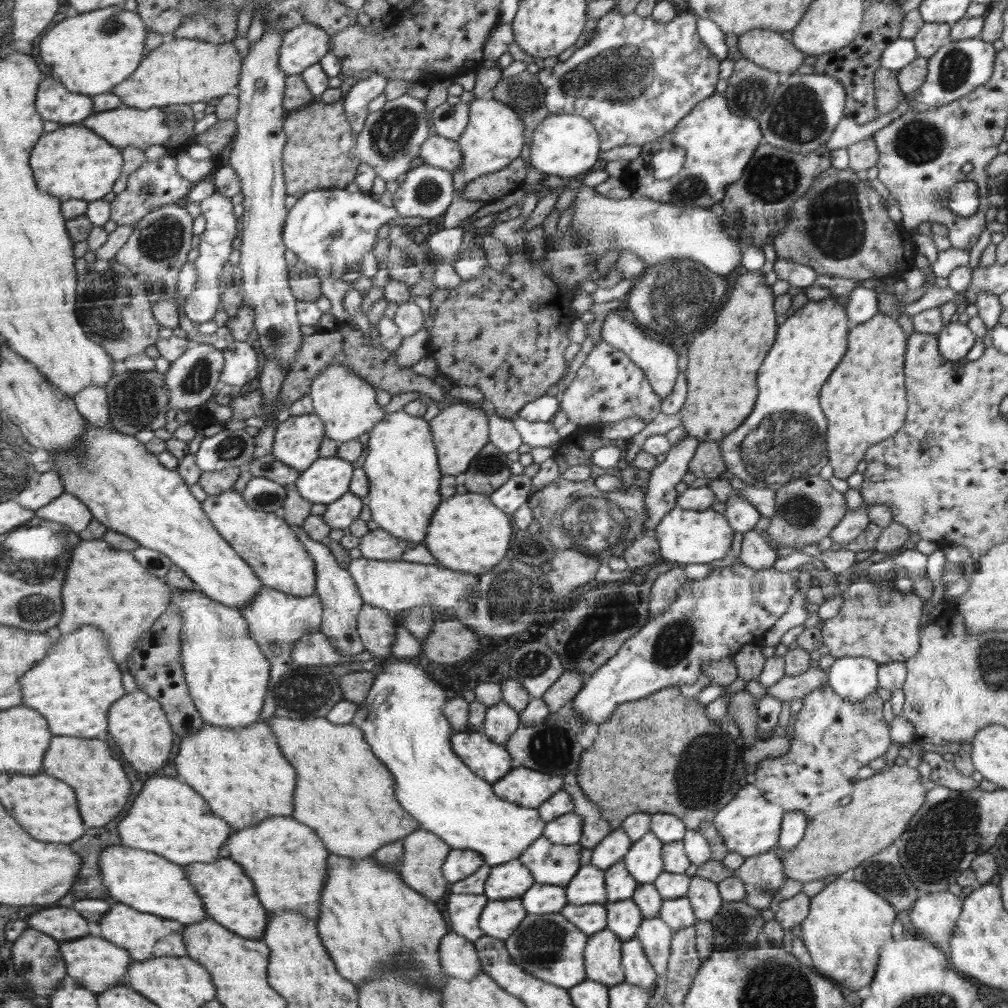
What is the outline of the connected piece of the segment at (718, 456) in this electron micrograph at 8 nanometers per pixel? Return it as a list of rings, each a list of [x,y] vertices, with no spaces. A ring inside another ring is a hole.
[[[702,441],[690,460],[688,471],[700,479],[720,479],[726,471],[718,441]]]

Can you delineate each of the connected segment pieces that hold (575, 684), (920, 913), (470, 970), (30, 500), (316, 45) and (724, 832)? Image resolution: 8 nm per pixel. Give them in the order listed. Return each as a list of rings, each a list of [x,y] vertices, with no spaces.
[[[564,671],[558,682],[551,687],[550,691],[542,695],[541,698],[548,705],[550,712],[556,712],[564,704],[573,700],[574,696],[582,690],[582,686],[584,686],[587,679],[582,673],[578,673],[578,671]]]
[[[950,891],[942,894],[928,894],[916,900],[910,920],[920,936],[930,938],[933,942],[948,940],[954,934],[956,920],[960,918],[962,900]]]
[[[454,931],[442,938],[439,958],[448,978],[469,981],[479,974],[482,967],[475,945]]]
[[[56,469],[37,474],[17,498],[26,508],[39,511],[66,494],[67,484]]]
[[[304,23],[287,30],[279,54],[279,67],[287,76],[299,75],[330,52],[331,38],[319,25]]]
[[[747,783],[740,787],[734,798],[724,808],[718,810],[712,822],[728,850],[746,858],[775,850],[779,843],[782,814],[784,814],[782,806],[766,800],[754,783]]]

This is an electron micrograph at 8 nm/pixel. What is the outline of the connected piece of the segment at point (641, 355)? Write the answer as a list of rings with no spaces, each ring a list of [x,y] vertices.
[[[623,308],[611,310],[606,314],[605,321],[602,322],[602,341],[614,345],[615,348],[622,349],[639,368],[644,370],[651,388],[660,396],[661,402],[668,398],[674,391],[674,384],[679,376],[677,366],[678,354],[668,345],[652,340],[645,330],[640,328],[630,316],[623,311]]]

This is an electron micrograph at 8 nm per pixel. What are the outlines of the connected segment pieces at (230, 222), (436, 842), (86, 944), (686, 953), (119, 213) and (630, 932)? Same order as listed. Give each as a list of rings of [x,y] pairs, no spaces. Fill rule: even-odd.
[[[218,190],[210,195],[200,204],[202,214],[207,220],[207,228],[201,235],[201,244],[198,246],[200,255],[196,259],[198,266],[198,274],[200,280],[196,285],[196,291],[186,298],[184,305],[184,313],[190,320],[194,320],[196,324],[203,324],[215,320],[215,316],[219,314],[223,308],[223,296],[226,286],[223,283],[224,270],[232,252],[234,252],[234,240],[238,236],[238,220],[234,214],[234,202],[232,198],[222,195]]]
[[[418,828],[403,839],[403,857],[398,872],[416,892],[423,893],[429,899],[442,898],[448,890],[448,881],[443,877],[442,869],[451,850],[451,845],[435,833]]]
[[[88,935],[82,939],[66,942],[61,944],[61,949],[69,966],[69,975],[81,979],[86,988],[98,994],[127,983],[128,974],[134,963],[134,958],[128,949],[121,948],[100,936]]]
[[[694,927],[675,931],[671,940],[672,968],[667,968],[665,994],[670,1004],[680,1004],[687,998],[688,991],[699,974],[703,961],[698,952],[698,935]]]
[[[168,152],[158,161],[148,161],[128,178],[128,185],[112,201],[112,220],[118,225],[136,225],[152,212],[166,205],[185,203],[196,183],[188,180],[179,168],[179,156]]]
[[[626,899],[607,902],[606,907],[607,928],[615,932],[616,936],[624,937],[624,940],[634,939],[645,919],[639,906],[632,899]]]

